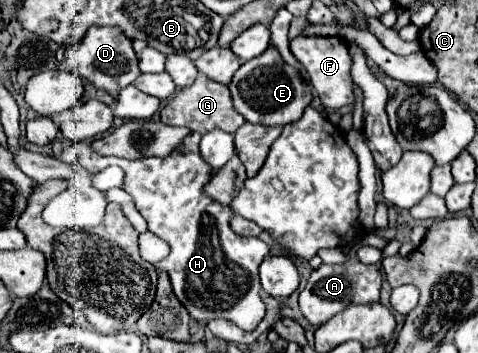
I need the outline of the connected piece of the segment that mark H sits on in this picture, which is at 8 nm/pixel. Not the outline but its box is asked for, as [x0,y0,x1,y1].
[58,132,268,332]

